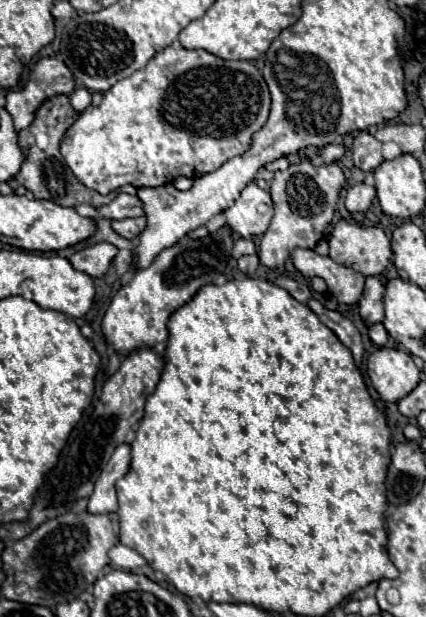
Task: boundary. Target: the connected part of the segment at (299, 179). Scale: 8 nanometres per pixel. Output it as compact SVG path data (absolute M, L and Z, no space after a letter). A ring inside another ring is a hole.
M303 161L301 165L291 165L289 169L275 173L271 183L275 215L271 219L269 231L261 237L259 245L261 265L275 269L289 259L293 247L313 249L321 239L323 231L327 229L327 225L333 221L333 211L343 183L345 175L337 163L313 167L309 161Z

